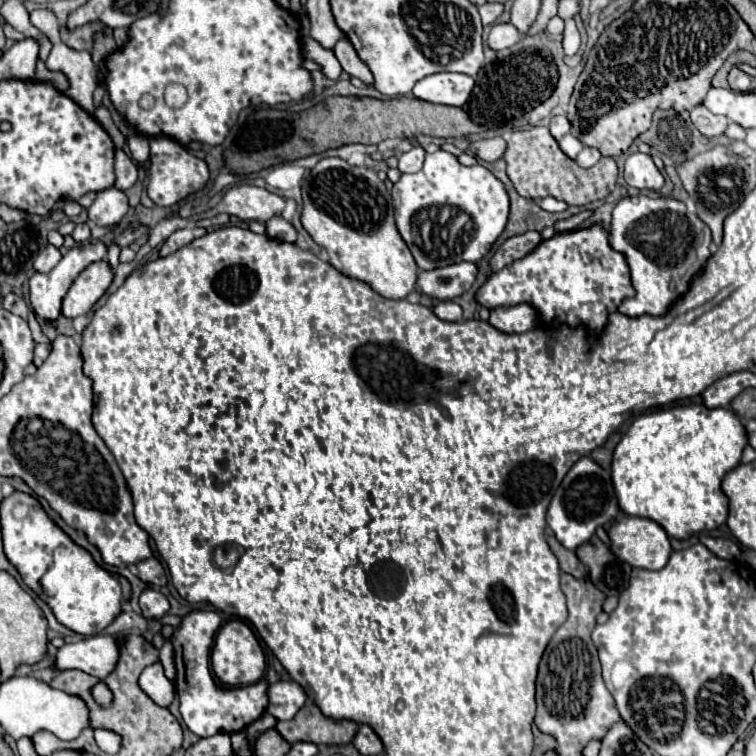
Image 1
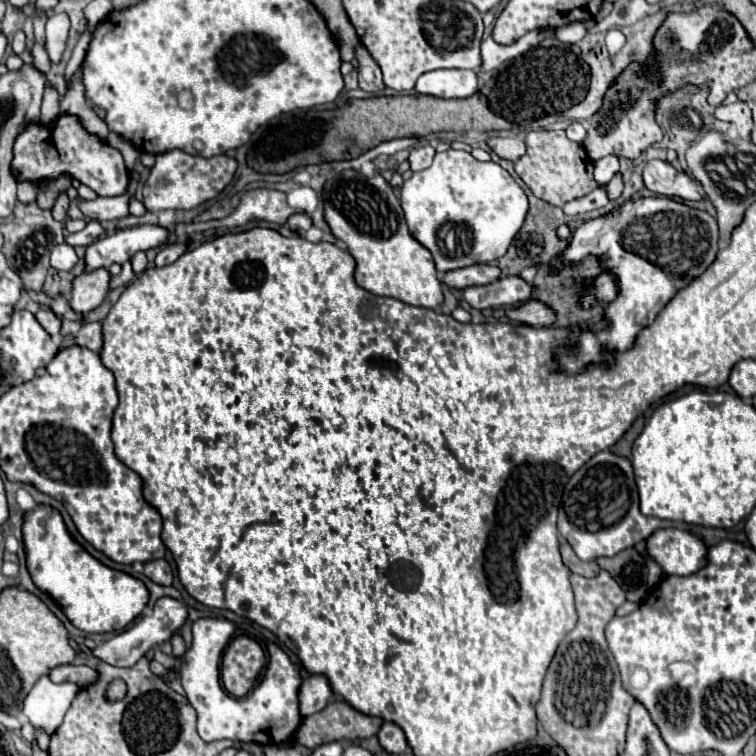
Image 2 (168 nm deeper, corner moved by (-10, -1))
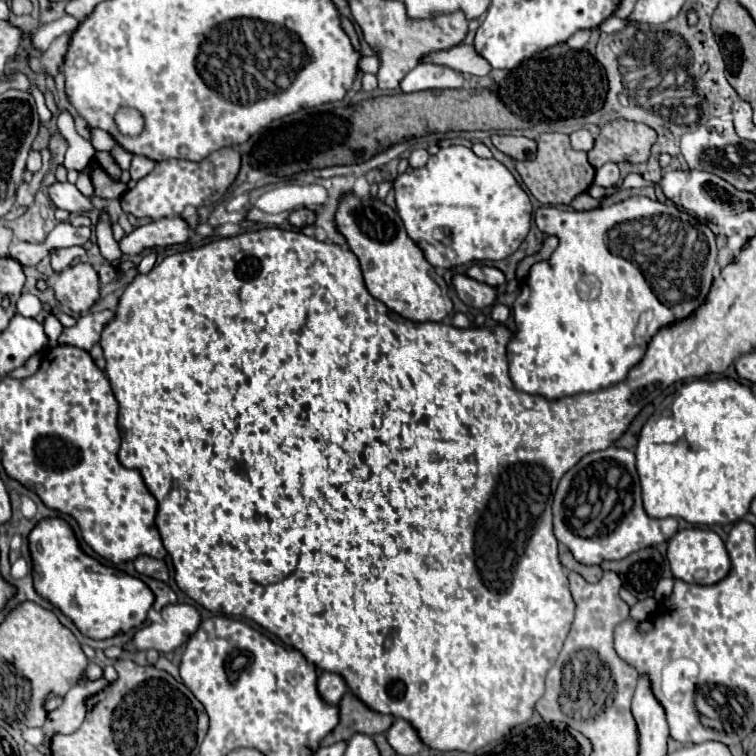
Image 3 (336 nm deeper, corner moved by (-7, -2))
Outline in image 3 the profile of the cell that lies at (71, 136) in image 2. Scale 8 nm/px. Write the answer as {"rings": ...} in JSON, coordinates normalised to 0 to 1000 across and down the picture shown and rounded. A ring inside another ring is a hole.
{"rings":[[[132,221],[124,224],[122,242],[124,242],[124,253],[132,263],[159,263],[164,258],[164,253],[169,250],[164,242],[148,239]]]}

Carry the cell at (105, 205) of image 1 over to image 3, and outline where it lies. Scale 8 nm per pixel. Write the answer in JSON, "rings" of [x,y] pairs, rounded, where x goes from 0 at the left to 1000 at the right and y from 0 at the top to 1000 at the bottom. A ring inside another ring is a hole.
{"rings":[[[69,242],[63,247],[63,261],[77,276],[87,276],[93,282],[114,282],[122,276],[119,263],[111,261],[95,242]]]}

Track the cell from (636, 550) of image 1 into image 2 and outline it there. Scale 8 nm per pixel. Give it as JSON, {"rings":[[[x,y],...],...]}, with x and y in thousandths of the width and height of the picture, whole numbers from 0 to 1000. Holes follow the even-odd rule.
{"rings":[[[898,698],[866,701],[856,712],[853,725],[880,759],[896,762],[919,759],[933,746],[935,733],[935,722],[927,717],[927,712]]]}

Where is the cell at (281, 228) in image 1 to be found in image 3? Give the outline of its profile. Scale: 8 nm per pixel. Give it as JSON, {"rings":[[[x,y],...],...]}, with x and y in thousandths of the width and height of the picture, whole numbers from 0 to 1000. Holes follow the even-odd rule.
{"rings":[[[392,276],[392,279],[386,279],[384,282],[384,287],[381,287],[381,292],[389,298],[389,300],[405,300],[405,298],[415,298],[415,292],[418,292],[418,282],[415,279],[410,279],[410,276]]]}

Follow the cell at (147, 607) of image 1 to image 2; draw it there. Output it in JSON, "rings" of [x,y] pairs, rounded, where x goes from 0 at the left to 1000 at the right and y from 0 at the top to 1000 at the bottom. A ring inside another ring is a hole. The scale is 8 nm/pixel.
{"rings":[[[216,788],[216,791],[210,791],[210,794],[205,796],[205,804],[202,804],[202,812],[200,812],[200,815],[184,817],[176,828],[165,831],[163,836],[152,839],[149,844],[134,849],[131,854],[126,854],[126,857],[120,860],[120,865],[123,865],[126,870],[131,870],[134,876],[147,878],[147,881],[157,881],[157,884],[179,881],[179,876],[184,876],[184,870],[189,870],[202,854],[208,854],[208,852],[224,847],[229,836],[239,833],[239,828],[245,825],[245,820],[247,820],[247,804],[245,804],[245,799],[237,796],[237,794],[231,794],[231,791]]]}

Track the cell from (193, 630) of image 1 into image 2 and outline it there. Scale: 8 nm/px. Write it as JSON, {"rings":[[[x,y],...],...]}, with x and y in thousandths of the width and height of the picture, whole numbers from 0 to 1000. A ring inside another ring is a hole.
{"rings":[[[263,817],[253,828],[255,849],[253,857],[242,868],[239,878],[239,905],[253,934],[261,942],[261,968],[269,979],[316,979],[316,981],[340,981],[340,984],[369,984],[385,979],[390,971],[398,947],[396,947],[396,929],[393,913],[398,905],[398,894],[390,878],[385,878],[382,868],[356,852],[356,881],[353,892],[345,902],[335,910],[335,923],[306,923],[298,910],[290,905],[290,873],[292,862],[311,841],[311,825],[298,817]]]}

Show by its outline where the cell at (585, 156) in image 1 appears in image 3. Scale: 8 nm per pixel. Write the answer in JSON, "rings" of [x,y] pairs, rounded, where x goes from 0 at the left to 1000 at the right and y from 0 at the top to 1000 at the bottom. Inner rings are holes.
{"rings":[[[802,216],[796,218],[794,224],[788,224],[788,234],[786,234],[786,245],[794,245],[794,247],[812,247],[820,237],[820,229],[817,229],[817,218],[815,216]]]}

